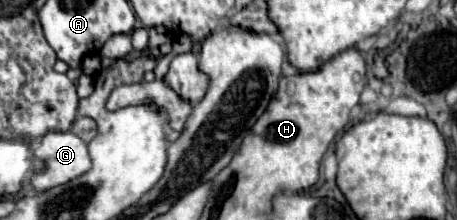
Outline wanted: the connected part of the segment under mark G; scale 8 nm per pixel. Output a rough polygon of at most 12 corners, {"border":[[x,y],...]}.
{"border":[[48,131],[34,149],[44,167],[36,191],[90,169],[88,145],[72,131]]}

